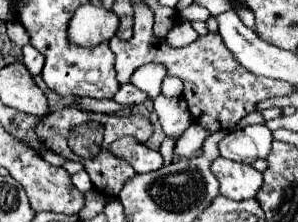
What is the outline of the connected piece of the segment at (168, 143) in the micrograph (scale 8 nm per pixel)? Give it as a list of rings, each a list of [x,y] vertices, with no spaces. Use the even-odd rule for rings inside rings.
[[[166,137],[160,146],[159,152],[164,159],[164,166],[169,165],[173,159],[173,149],[178,139],[171,139]]]

